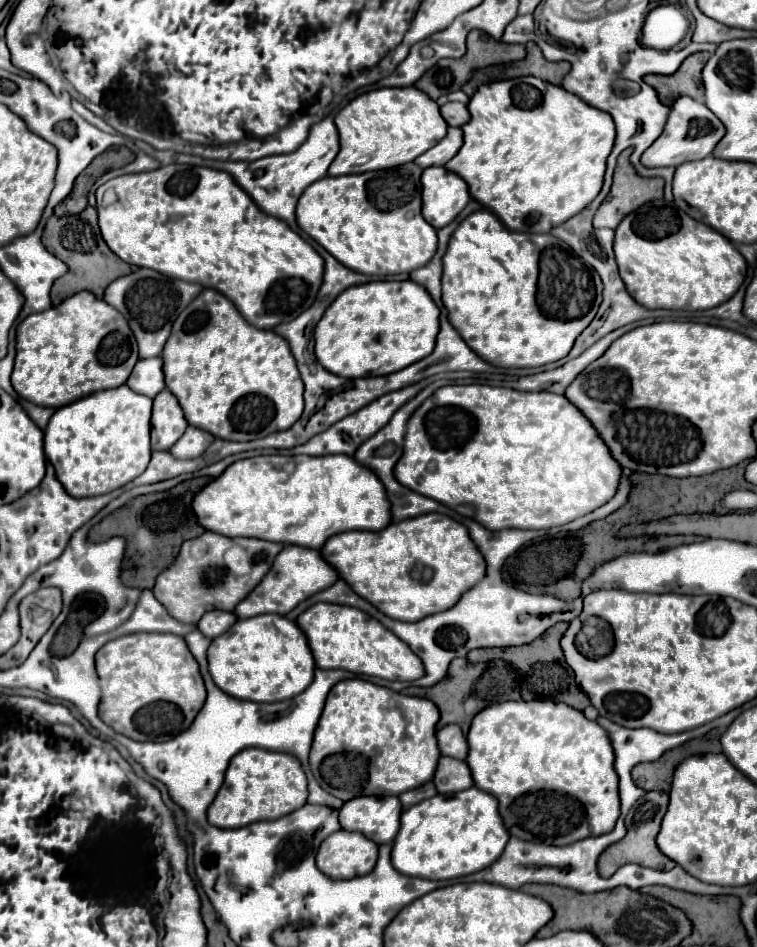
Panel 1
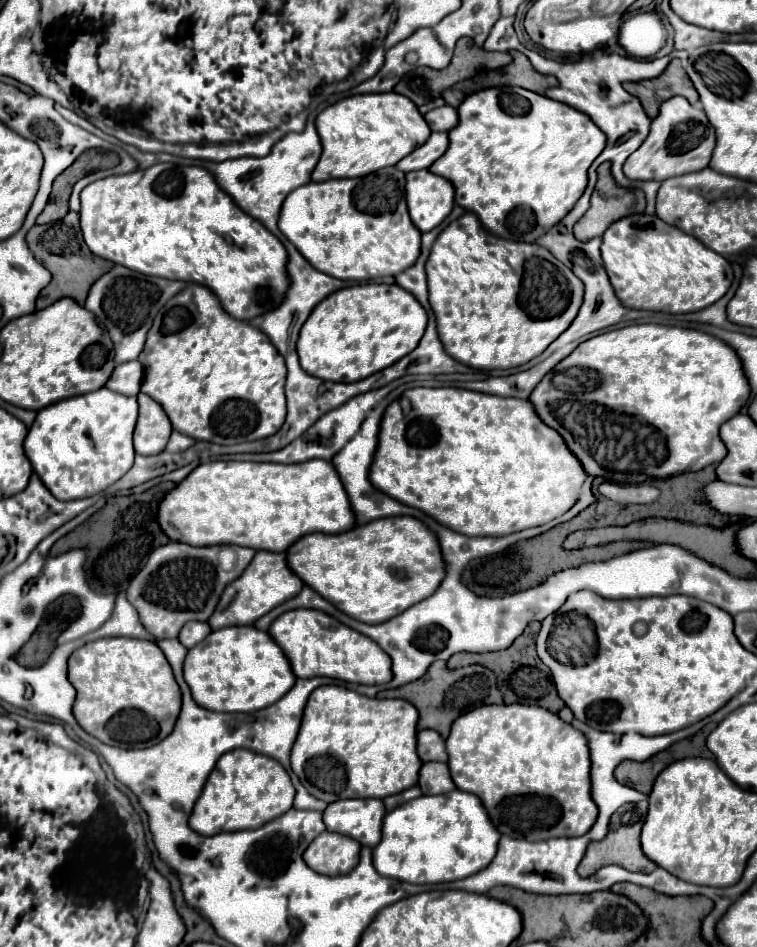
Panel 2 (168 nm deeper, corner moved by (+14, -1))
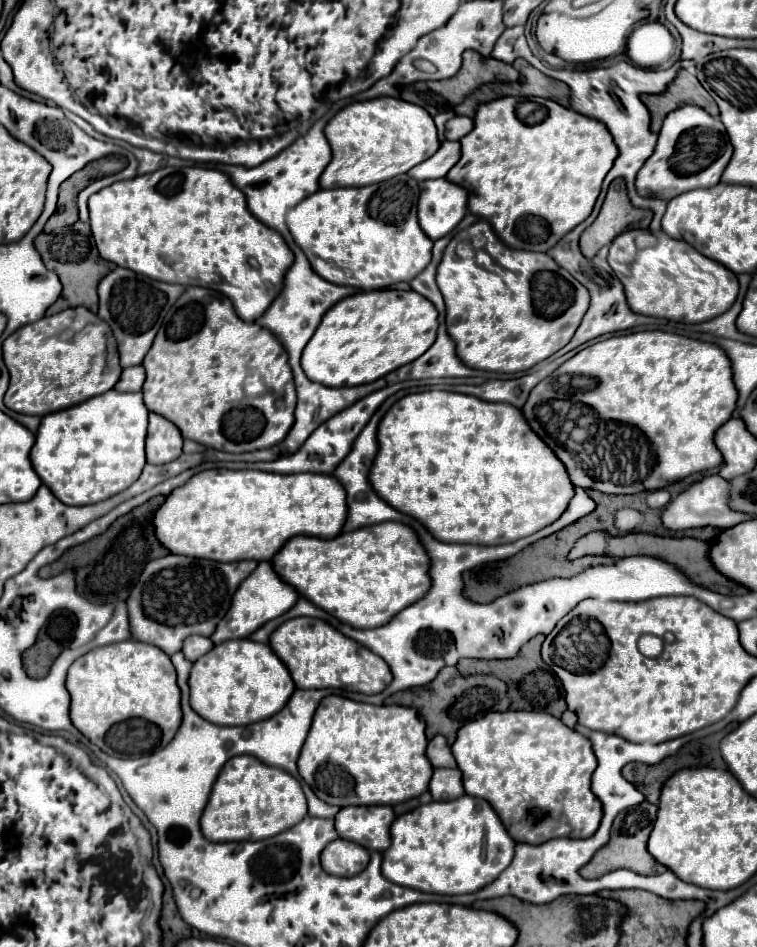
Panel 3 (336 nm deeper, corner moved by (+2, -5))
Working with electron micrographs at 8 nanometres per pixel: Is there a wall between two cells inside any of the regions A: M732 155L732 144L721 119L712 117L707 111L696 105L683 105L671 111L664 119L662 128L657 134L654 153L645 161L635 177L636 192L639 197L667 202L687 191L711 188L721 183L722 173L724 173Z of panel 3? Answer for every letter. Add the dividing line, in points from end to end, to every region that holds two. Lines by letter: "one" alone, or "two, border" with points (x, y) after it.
A: one

